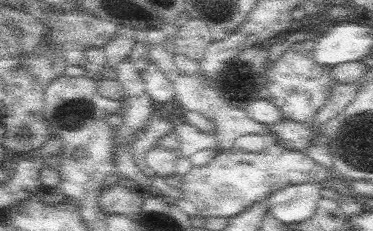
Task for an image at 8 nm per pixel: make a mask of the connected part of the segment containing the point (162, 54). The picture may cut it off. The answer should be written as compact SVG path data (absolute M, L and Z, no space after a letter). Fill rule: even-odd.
M163 41L152 44L152 46L148 48L147 59L149 60L149 63L161 68L161 72L165 72L165 76L173 82L176 90L176 98L181 102L180 104L183 109L188 111L197 111L209 117L211 121L213 121L215 132L218 132L216 137L217 143L219 143L219 146L217 146L217 150L219 150L219 152L231 150L231 148L234 147L234 142L239 137L248 134L258 134L271 137L273 144L282 144L277 140L277 138L275 138L275 136L273 136L273 132L269 130L269 125L264 125L253 120L246 109L235 108L231 103L227 104L227 102L221 98L219 89L215 87L215 84L211 79L207 79L207 77L203 77L201 73L197 72L192 75L181 74L174 62L174 53L168 52L165 46L166 42Z

